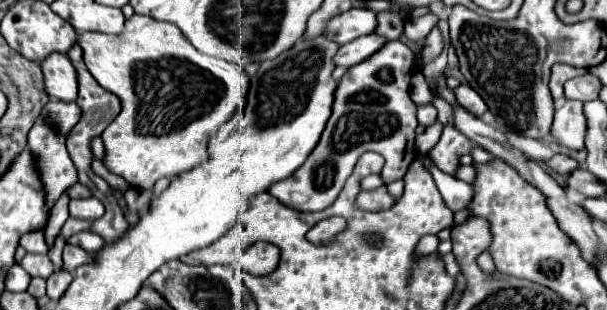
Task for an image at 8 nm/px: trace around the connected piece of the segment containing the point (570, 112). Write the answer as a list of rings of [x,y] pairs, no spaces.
[[[564,100],[556,108],[550,136],[556,144],[560,144],[564,148],[570,148],[570,150],[582,150],[584,148],[586,118],[582,112],[582,102]]]

